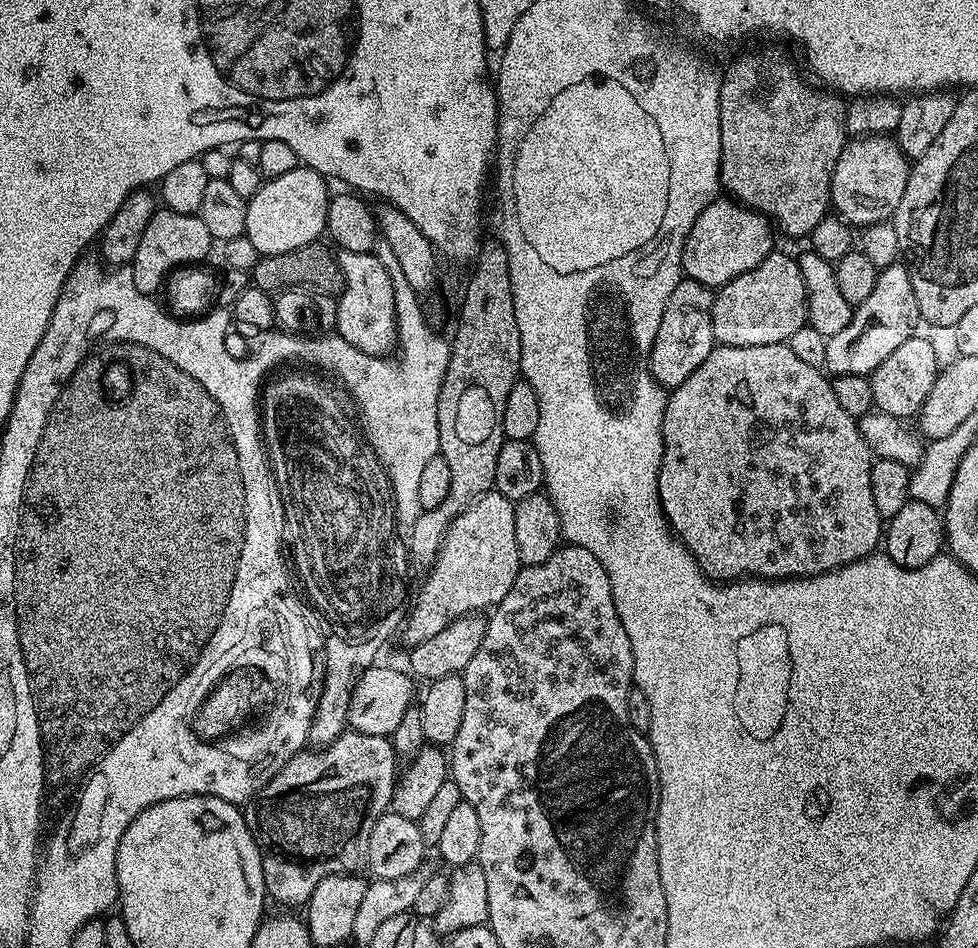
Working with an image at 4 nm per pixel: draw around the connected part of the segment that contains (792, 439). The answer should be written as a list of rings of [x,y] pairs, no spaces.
[[[787,343],[756,346],[721,344],[682,382],[671,389],[662,422],[664,453],[658,474],[658,494],[668,526],[690,550],[705,576],[717,582],[735,582],[745,578],[761,580],[790,580],[801,576],[821,576],[850,562],[877,551],[882,540],[882,518],[874,506],[874,492],[870,490],[870,470],[873,454],[860,433],[858,420],[842,408],[833,388],[833,381],[821,369],[800,361]]]

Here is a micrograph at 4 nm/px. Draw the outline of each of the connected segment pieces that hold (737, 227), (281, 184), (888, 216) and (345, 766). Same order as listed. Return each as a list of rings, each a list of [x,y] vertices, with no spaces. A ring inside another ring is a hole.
[[[718,198],[694,222],[682,250],[682,272],[694,282],[705,284],[713,290],[720,289],[735,276],[754,270],[774,251],[773,225],[768,217],[731,198]]]
[[[297,166],[287,174],[278,174],[273,180],[265,179],[260,185],[258,194],[248,199],[246,210],[246,230],[244,235],[256,247],[260,256],[273,256],[274,254],[286,254],[290,250],[298,250],[307,244],[315,244],[326,232],[326,210],[330,199],[329,181],[320,176],[312,168]]]
[[[873,134],[849,139],[844,145],[842,154],[838,154],[838,166],[834,166],[832,175],[830,204],[835,215],[860,230],[868,228],[871,224],[891,221],[898,210],[898,202],[902,202],[902,194],[906,194],[909,171],[910,161],[891,135]]]
[[[346,730],[333,744],[319,750],[305,750],[289,756],[278,774],[260,789],[260,809],[256,816],[247,817],[248,828],[260,847],[264,890],[280,904],[307,905],[314,886],[327,876],[356,874],[368,863],[370,834],[374,822],[389,811],[398,779],[398,757],[387,736],[362,734]]]

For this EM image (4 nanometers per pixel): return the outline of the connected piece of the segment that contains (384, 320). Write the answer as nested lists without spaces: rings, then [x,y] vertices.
[[[340,252],[338,256],[340,269],[344,275],[344,288],[338,293],[340,300],[336,304],[335,331],[350,346],[358,346],[371,356],[387,357],[388,352],[397,347],[396,339],[396,299],[394,298],[394,282],[390,282],[390,274],[386,274],[386,266],[378,262],[372,252],[354,254]]]

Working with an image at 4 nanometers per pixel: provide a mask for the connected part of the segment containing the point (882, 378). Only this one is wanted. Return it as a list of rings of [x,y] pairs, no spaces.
[[[913,334],[882,366],[878,366],[871,374],[873,386],[873,402],[875,411],[885,412],[894,418],[907,421],[908,416],[915,417],[926,402],[930,390],[934,390],[936,376],[942,367],[942,360],[936,357],[936,348],[921,334]]]

